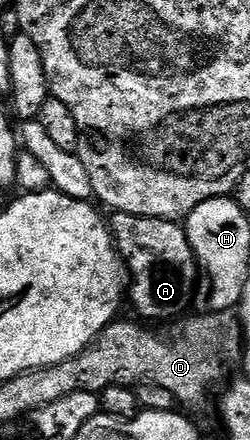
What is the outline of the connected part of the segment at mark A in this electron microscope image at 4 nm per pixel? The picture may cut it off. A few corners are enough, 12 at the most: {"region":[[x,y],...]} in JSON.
{"region":[[112,212],[129,301],[147,323],[194,303],[201,270],[178,221]]}

